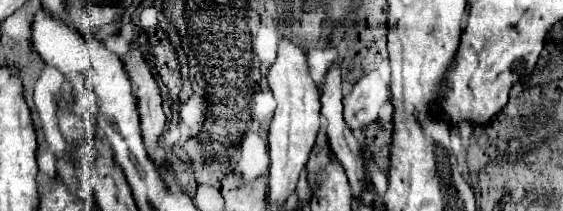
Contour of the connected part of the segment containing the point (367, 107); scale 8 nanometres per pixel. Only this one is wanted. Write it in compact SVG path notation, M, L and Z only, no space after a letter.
M370 72L354 84L348 96L344 96L344 120L352 130L362 130L378 118L386 102L388 82L378 72Z

